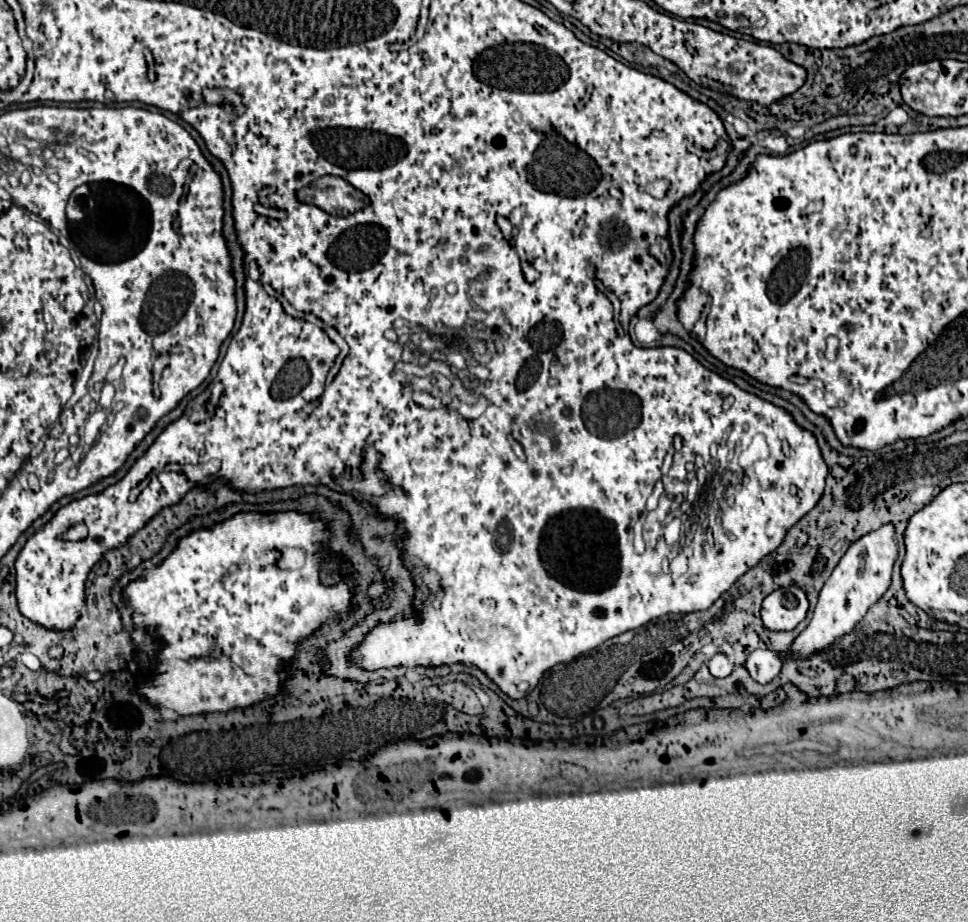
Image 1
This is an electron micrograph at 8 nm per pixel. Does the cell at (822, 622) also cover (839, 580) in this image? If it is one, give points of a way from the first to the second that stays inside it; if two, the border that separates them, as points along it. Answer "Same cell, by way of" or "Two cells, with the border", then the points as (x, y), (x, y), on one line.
Same cell, by way of (832, 607)

